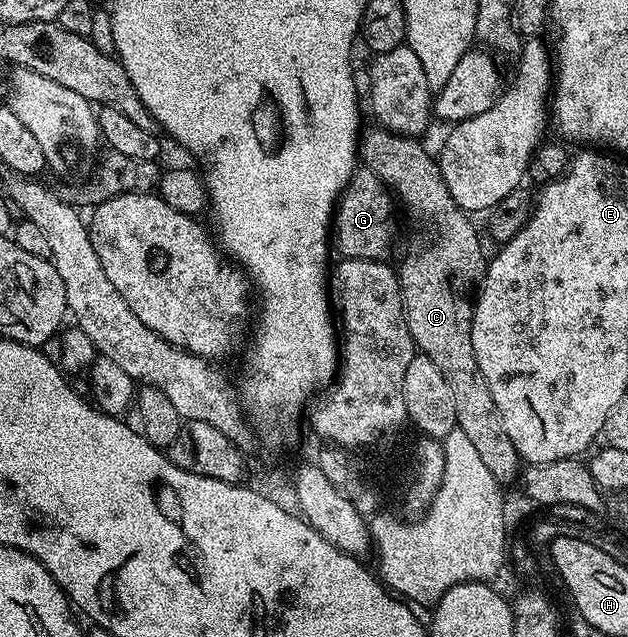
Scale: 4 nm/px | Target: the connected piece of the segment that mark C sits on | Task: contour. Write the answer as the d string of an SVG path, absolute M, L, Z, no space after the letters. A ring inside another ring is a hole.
M374 130L362 136L362 162L381 177L415 226L403 255L403 264L397 267L409 333L416 348L429 357L429 361L437 365L441 377L445 377L453 393L455 426L477 448L485 469L489 469L501 485L508 485L514 479L516 482L521 475L521 460L513 441L509 441L509 433L505 433L505 425L501 425L501 417L497 417L493 393L489 393L489 385L485 385L485 377L481 377L473 353L473 296L477 281L483 278L485 255L483 259L483 247L471 224L472 216L453 201L441 177L436 156L432 152L430 155L418 138Z

